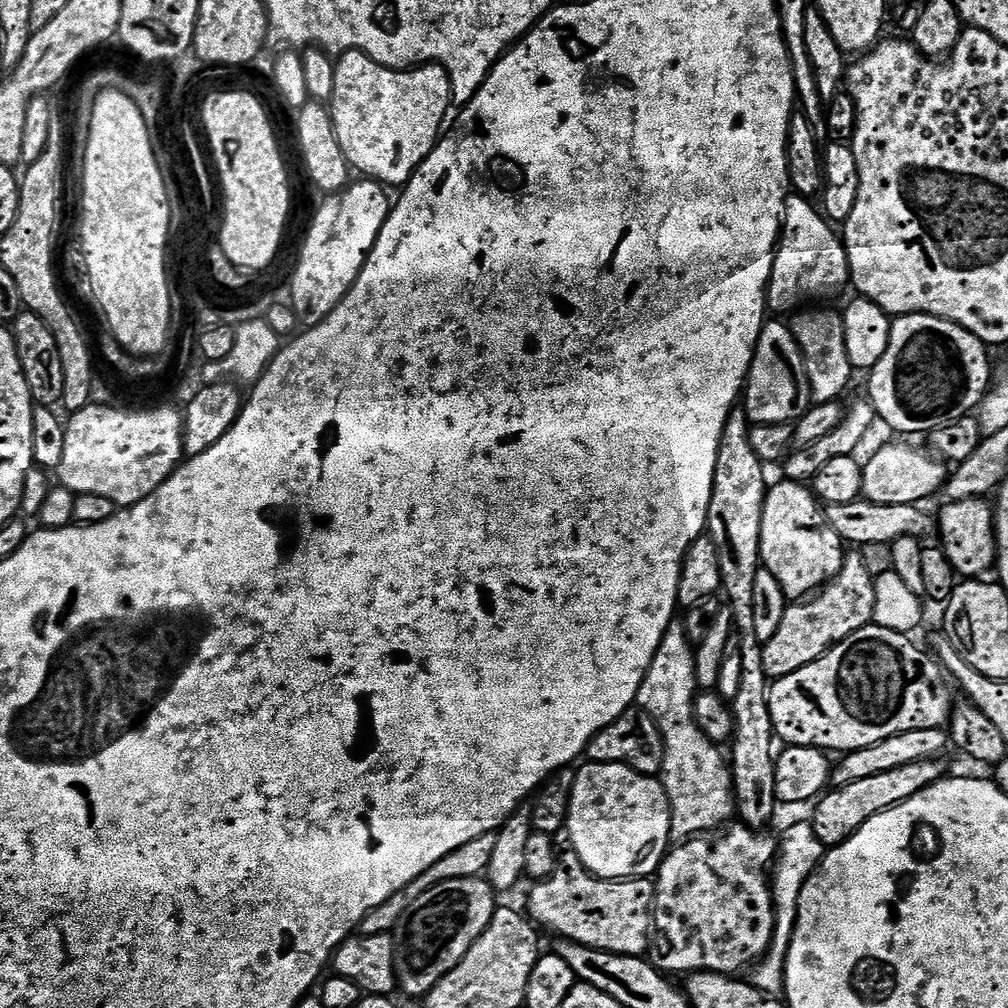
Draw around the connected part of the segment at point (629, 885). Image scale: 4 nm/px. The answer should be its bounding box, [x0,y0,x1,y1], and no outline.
[527,850,656,956]

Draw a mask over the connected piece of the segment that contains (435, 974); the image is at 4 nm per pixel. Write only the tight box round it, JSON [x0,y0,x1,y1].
[394,876,498,998]

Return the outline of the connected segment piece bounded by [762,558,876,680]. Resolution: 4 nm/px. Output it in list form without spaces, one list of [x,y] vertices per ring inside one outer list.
[[[848,558],[845,559],[841,572],[815,595],[803,602],[789,603],[788,610],[782,618],[782,626],[778,628],[774,638],[770,638],[770,642],[762,648],[766,674],[772,680],[782,678],[786,674],[794,674],[794,670],[810,666],[810,662],[822,658],[834,645],[842,643],[850,634],[873,623],[875,588],[876,581],[864,565],[863,559]]]

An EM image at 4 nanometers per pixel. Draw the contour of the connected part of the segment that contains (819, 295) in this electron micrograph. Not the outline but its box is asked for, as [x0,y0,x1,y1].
[766,194,849,313]

